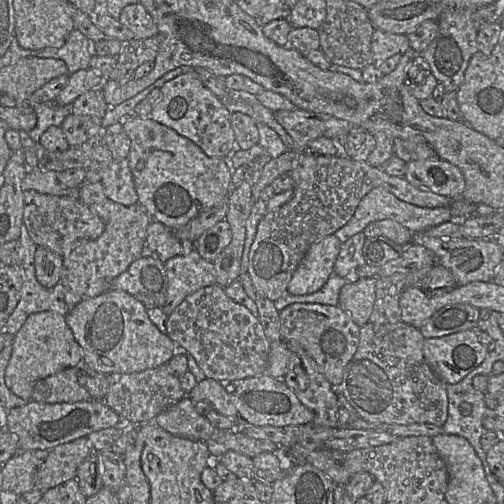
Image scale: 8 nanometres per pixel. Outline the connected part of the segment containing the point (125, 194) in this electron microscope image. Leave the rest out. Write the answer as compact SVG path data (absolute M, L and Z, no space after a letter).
M128 159L113 160L105 172L101 183L105 195L112 201L124 206L138 203L138 195Z

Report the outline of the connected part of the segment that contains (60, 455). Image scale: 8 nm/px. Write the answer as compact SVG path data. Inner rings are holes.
M87 437L60 444L49 450L47 459L37 467L34 489L47 491L74 479L80 464L92 450Z

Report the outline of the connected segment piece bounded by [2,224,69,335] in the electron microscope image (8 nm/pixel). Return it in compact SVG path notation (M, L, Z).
M24 224L20 227L19 271L22 277L20 298L2 332L15 335L28 316L42 311L52 311L66 316L69 309L64 300L64 287L59 282L53 288L43 287L36 279L34 255L37 245L31 240Z

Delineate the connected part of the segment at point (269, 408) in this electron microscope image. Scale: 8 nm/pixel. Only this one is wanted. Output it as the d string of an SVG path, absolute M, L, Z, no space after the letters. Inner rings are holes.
M266 373L231 381L227 385L206 378L197 383L187 393L187 397L194 403L201 400L209 401L215 411L229 417L238 426L293 426L307 424L314 419L314 412L300 402L283 379L275 379Z

